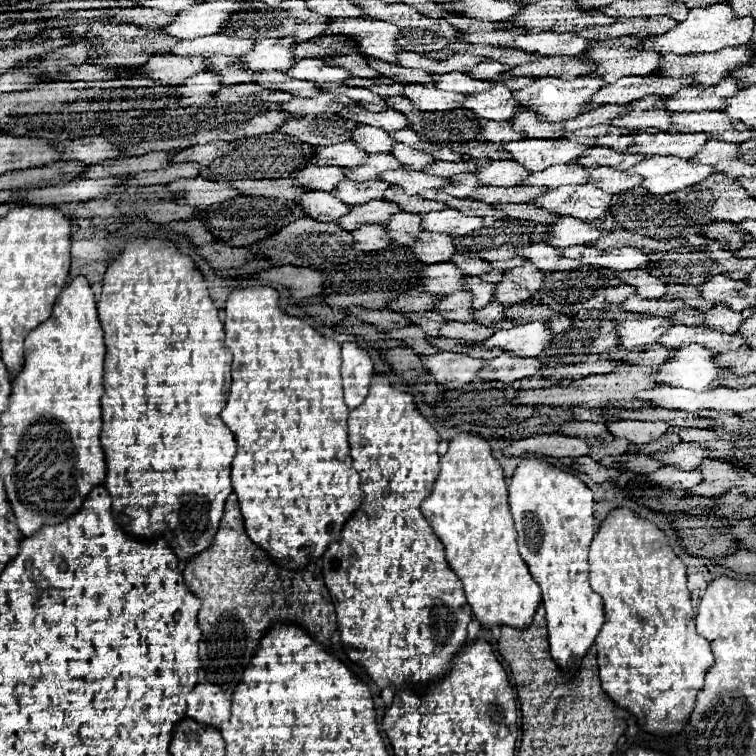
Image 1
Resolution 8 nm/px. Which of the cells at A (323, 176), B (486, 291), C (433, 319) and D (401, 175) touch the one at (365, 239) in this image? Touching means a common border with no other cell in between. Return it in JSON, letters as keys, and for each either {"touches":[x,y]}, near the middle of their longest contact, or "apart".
{"A":"apart","B":"apart","C":"apart","D":"apart"}

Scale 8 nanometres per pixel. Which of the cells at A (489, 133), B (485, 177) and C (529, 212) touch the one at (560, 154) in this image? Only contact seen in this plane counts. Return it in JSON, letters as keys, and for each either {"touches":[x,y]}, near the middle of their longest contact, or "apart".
{"A":{"touches":[511,141]},"B":{"touches":[522,164]},"C":"apart"}

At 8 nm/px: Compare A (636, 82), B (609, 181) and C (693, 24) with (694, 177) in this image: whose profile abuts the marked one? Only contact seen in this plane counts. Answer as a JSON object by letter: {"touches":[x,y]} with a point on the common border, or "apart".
{"A":"apart","B":{"touches":[636,174]},"C":"apart"}

